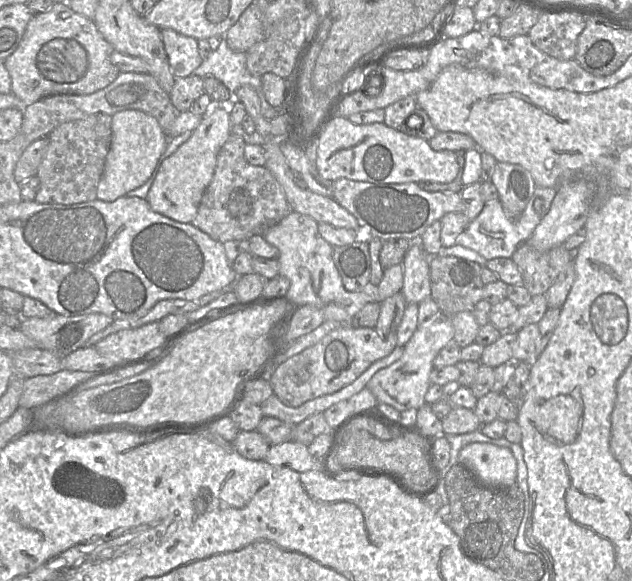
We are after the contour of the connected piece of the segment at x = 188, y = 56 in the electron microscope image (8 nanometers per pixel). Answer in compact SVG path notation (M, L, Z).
M170 28L161 29L161 35L173 75L176 78L192 75L194 70L198 68L204 60L199 53L198 41L193 37L185 36Z

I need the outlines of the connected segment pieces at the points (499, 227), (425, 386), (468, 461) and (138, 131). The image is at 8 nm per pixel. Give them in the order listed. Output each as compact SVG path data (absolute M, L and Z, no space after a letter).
M533 196L517 221L511 221L506 217L498 199L485 202L479 215L470 221L465 230L457 237L457 245L449 248L442 246L442 251L438 255L459 257L476 262L482 267L488 260L494 258L511 258L515 250L532 236L541 218L534 210Z
M440 316L428 327L418 326L405 344L401 357L391 365L378 370L368 381L367 387L378 403L388 404L398 411L419 409L425 402L430 383L430 373L437 354L454 338L450 317Z
M472 442L459 452L459 463L488 488L507 488L516 483L517 462L512 452L501 446Z
M124 110L114 114L111 145L98 184L97 199L113 202L144 185L166 150L168 141L168 135L153 116L139 110Z

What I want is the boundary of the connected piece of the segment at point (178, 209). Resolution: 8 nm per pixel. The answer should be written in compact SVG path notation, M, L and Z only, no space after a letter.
M214 105L192 132L190 139L163 161L146 198L151 209L172 220L191 223L198 212L202 195L213 178L218 154L230 135L229 105Z

